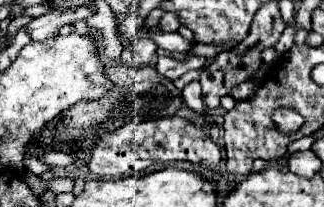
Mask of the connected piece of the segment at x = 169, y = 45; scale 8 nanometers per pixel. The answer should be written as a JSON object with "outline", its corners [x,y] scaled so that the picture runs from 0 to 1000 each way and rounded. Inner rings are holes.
{"outline":[[[491,130],[454,140],[454,169],[478,198],[478,217],[491,237],[509,237],[522,256],[577,256],[590,237],[590,217],[596,217],[596,198],[565,188],[552,159],[509,159]]]}

